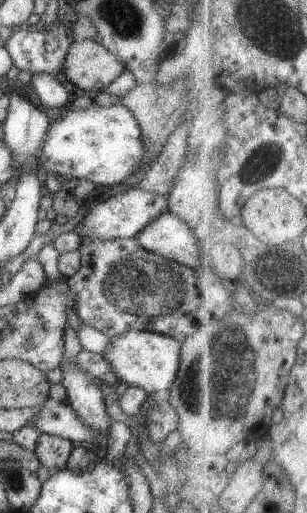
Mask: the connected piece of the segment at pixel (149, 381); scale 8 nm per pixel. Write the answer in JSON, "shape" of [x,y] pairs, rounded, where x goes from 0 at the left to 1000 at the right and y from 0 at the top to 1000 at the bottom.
{"shape":[[[417,645],[365,657],[336,692],[394,745],[410,745],[423,754],[469,758],[495,770],[502,764],[547,762],[560,752],[583,719],[590,678],[590,667],[554,653],[489,645]]]}

